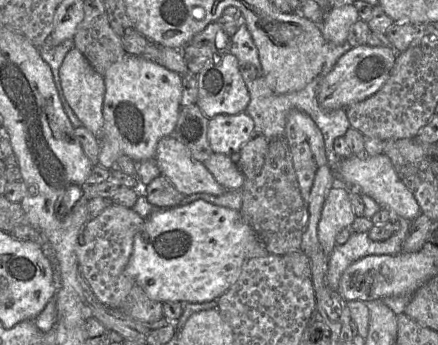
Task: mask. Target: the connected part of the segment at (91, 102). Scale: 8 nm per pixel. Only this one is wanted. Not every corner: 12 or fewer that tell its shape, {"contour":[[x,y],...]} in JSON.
{"contour":[[77,48],[59,70],[83,126],[104,137],[105,82]]}

